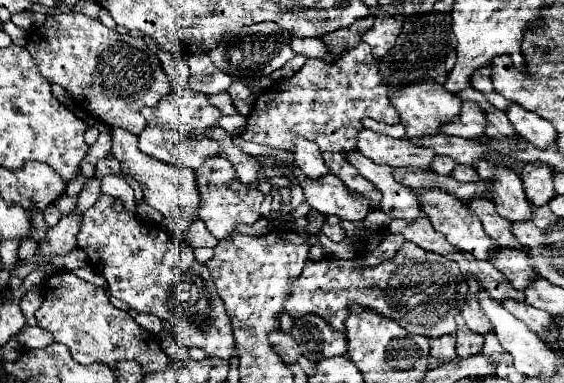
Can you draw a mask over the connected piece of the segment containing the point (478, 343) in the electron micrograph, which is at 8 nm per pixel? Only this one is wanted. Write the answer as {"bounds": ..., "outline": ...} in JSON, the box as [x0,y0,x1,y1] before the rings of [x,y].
{"bounds":[455,316,483,358],"outline":[[[457,316],[457,346],[455,346],[455,352],[461,356],[461,358],[467,358],[467,356],[473,356],[473,354],[479,354],[481,348],[483,348],[483,336],[469,330],[467,324],[461,320],[461,316]]]}

